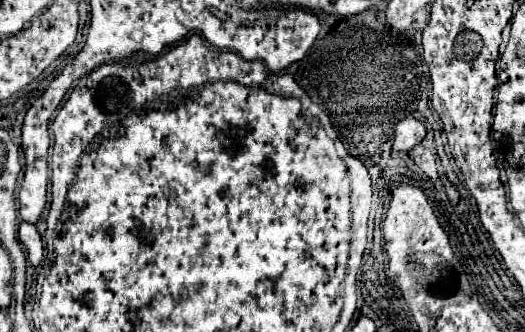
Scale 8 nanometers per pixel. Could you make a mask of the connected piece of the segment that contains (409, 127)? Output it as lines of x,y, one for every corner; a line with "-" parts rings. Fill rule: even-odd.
405,117
395,127
395,139
393,139
393,151
409,151
411,147
419,145
425,137
425,127
421,121
413,117

